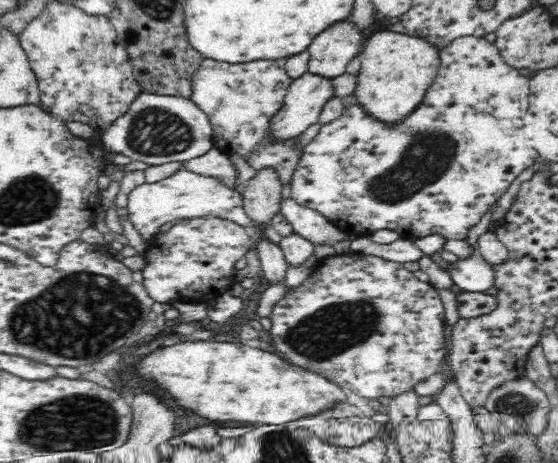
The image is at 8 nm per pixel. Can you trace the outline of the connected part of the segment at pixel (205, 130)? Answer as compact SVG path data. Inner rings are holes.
M143 91L129 105L129 111L113 121L113 125L109 125L105 131L101 130L101 136L95 141L105 153L122 153L135 161L163 165L205 155L214 147L213 132L209 116L193 100Z

